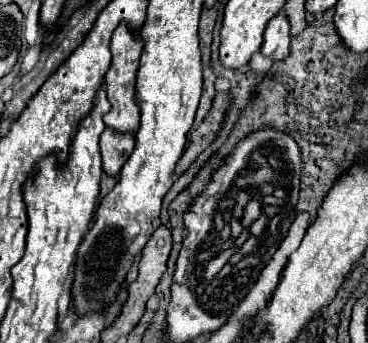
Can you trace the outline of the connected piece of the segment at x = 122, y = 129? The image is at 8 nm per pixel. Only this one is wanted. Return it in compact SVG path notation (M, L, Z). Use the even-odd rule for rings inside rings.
M121 24L113 38L111 38L111 52L113 52L113 62L111 68L105 74L105 88L107 88L107 98L111 102L111 112L105 114L103 122L107 128L119 132L119 134L133 134L139 128L139 106L135 104L135 76L139 68L139 56L143 50L143 40L133 36L125 24Z

